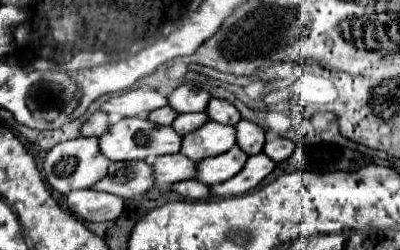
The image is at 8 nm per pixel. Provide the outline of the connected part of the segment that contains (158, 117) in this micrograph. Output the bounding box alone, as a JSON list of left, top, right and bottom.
[149,105,177,125]

